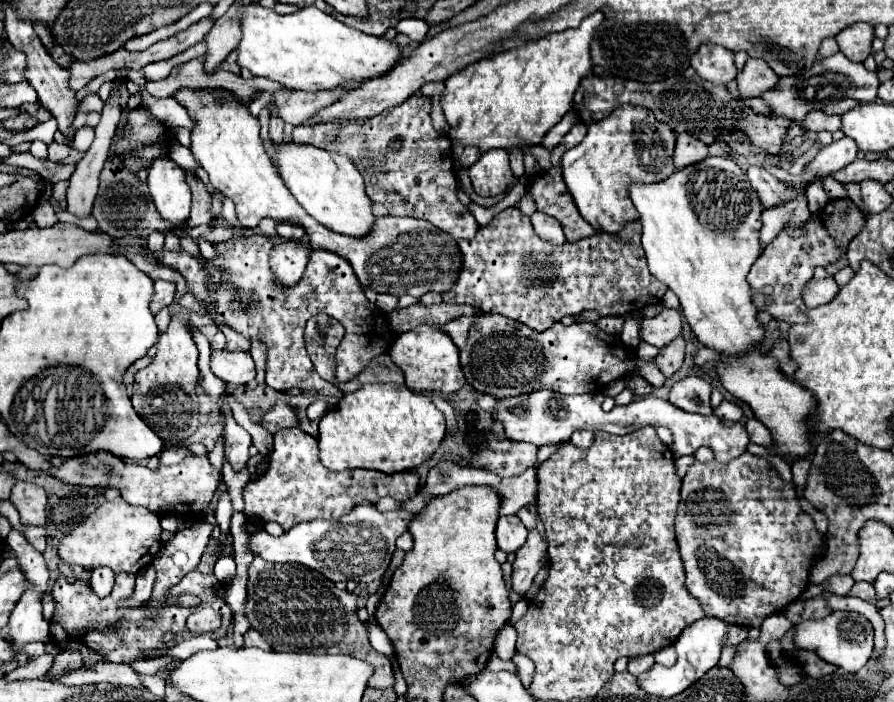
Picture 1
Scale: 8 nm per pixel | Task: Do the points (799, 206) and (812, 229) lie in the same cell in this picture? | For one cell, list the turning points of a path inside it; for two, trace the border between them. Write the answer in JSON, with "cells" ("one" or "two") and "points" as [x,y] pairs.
{"cells":"two","points":[[763,250],[783,230],[801,227],[808,219],[811,219],[812,215]]}

